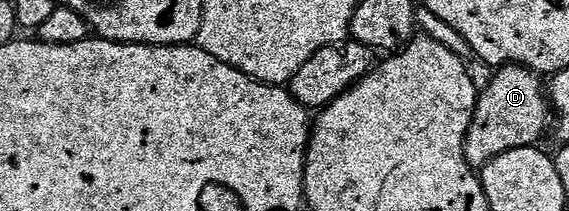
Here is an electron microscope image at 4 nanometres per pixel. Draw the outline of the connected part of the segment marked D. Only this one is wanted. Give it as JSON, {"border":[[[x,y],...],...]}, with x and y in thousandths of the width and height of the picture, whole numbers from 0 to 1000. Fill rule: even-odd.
{"border":[[[884,308],[870,346],[875,351],[840,445],[840,502],[819,645],[819,749],[835,791],[856,782],[886,716],[944,692],[960,607],[970,592],[963,422],[947,351],[919,308]]]}

